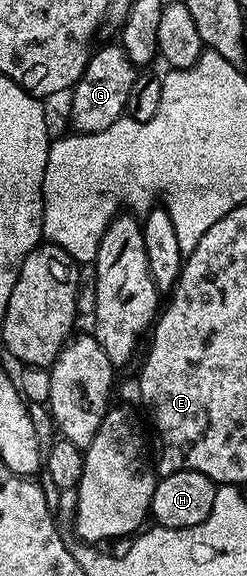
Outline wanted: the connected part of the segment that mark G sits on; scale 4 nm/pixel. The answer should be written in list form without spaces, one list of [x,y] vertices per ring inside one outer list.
[[[118,44],[93,49],[82,76],[70,91],[72,103],[68,106],[68,118],[72,121],[71,129],[77,134],[98,133],[119,120],[125,113],[127,96],[137,75],[137,67],[132,65]]]

